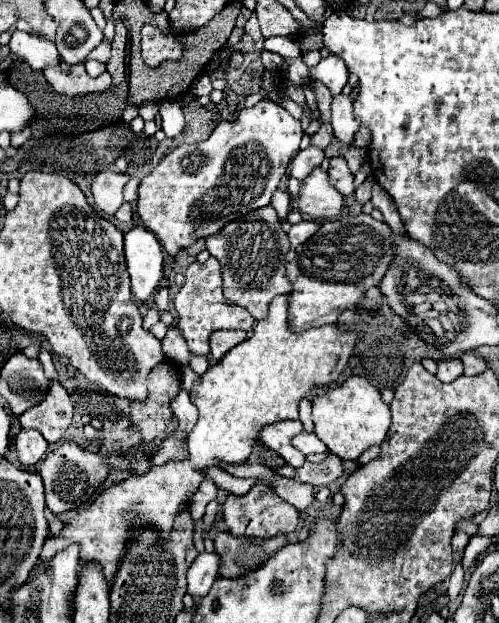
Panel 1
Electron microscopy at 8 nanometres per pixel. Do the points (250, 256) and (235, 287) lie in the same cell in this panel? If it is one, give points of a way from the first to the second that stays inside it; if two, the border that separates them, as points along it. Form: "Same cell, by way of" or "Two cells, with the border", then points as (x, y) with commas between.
Same cell, by way of (242, 270)

